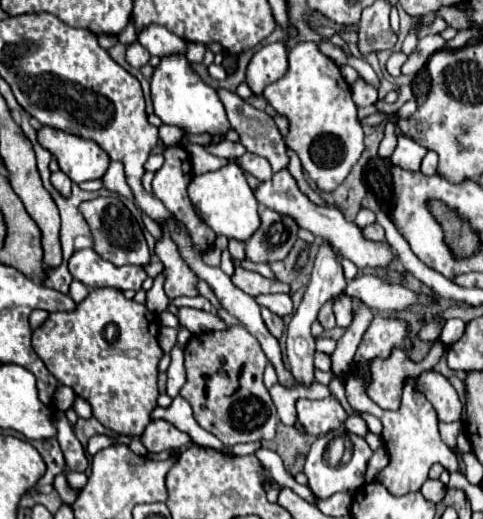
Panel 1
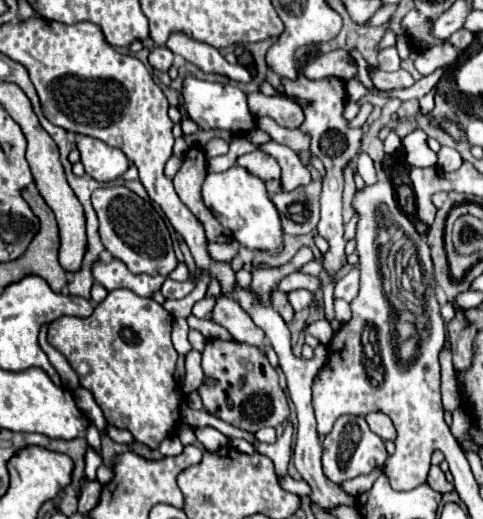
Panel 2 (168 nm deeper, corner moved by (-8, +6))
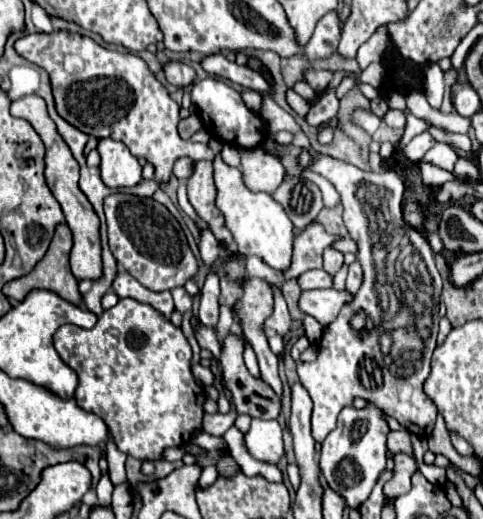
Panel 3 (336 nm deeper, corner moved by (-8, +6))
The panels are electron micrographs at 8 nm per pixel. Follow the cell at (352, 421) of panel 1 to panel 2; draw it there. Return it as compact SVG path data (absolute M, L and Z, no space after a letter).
M368 413L366 415L366 423L370 425L370 431L374 431L384 441L386 439L390 439L390 441L396 439L396 429L394 429L394 425L392 425L388 415L384 415L384 413Z

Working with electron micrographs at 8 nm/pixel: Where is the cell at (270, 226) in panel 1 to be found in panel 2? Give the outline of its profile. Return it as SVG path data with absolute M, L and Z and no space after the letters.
M312 181L294 191L280 191L272 197L284 233L304 235L310 233L310 229L316 229L320 221L320 189L322 181Z

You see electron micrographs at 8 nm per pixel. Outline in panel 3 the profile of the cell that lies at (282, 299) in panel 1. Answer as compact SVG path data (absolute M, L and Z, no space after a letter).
M314 289L314 291L302 291L300 295L300 309L306 315L312 315L318 323L322 323L324 327L330 325L340 307L344 303L348 303L352 299L352 295L348 295L348 291L336 291L336 289Z

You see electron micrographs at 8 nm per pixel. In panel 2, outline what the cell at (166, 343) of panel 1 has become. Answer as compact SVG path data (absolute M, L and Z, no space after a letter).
M194 315L188 317L188 325L190 329L200 331L206 339L224 339L224 341L236 341L224 327L220 327L218 323L214 323L212 319L198 319Z

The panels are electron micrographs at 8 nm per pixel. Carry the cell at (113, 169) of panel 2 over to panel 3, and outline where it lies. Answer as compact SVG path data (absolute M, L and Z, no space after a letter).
M114 139L98 141L100 153L100 177L106 187L132 187L142 181L142 167L138 159L124 147L124 143Z

